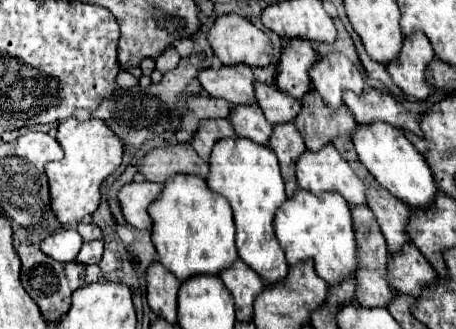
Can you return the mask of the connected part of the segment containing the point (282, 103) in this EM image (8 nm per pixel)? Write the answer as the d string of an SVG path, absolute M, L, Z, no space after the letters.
M254 83L254 89L258 105L272 125L294 121L298 111L302 109L302 101L294 101L294 97L284 95L276 85Z

